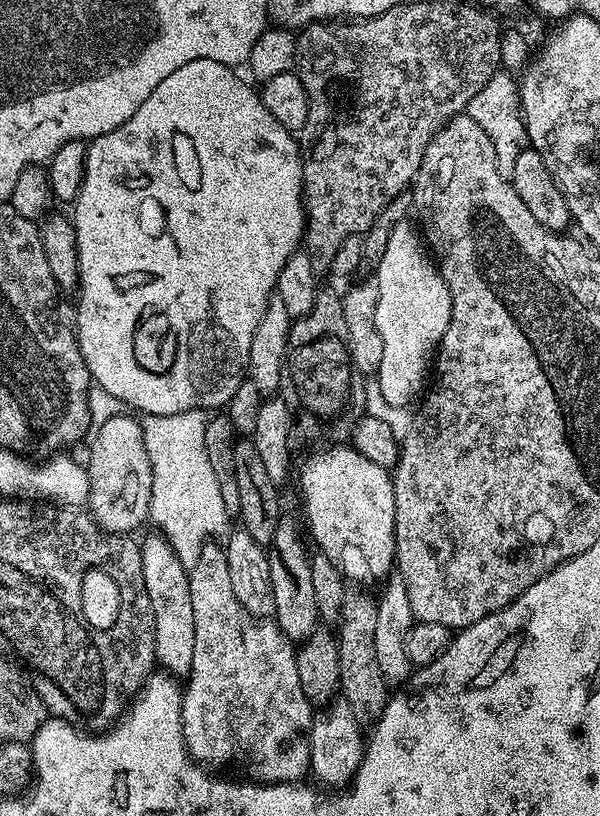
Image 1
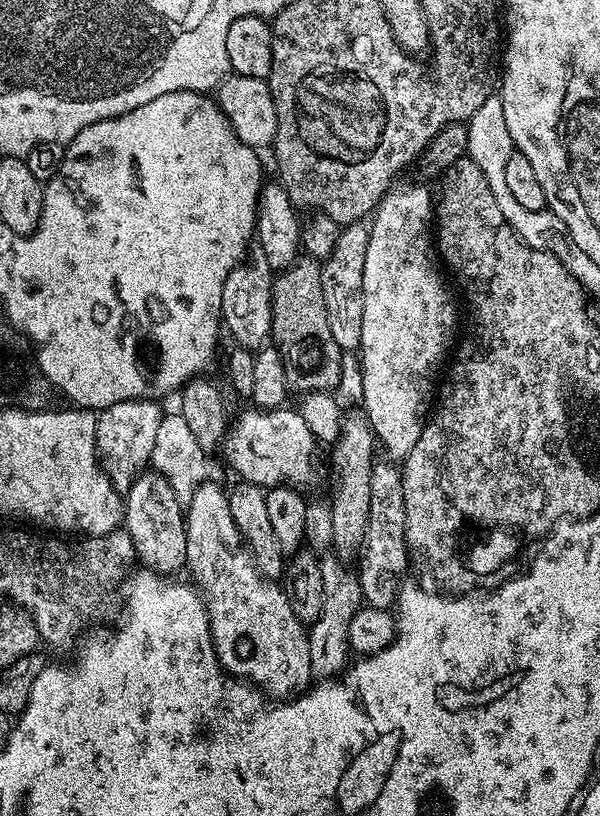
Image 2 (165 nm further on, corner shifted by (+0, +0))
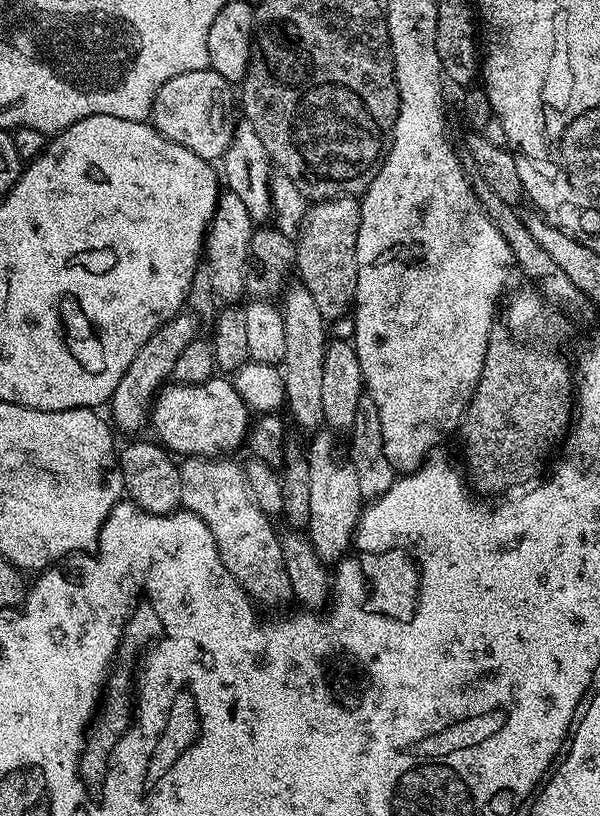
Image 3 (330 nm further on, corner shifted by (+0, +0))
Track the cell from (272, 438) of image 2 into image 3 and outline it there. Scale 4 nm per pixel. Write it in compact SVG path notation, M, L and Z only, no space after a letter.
M217 374L211 380L201 384L169 383L156 394L155 401L150 409L151 427L156 427L159 443L163 444L173 454L189 456L214 456L232 454L239 444L245 443L250 432L250 409L247 402L238 394L232 385L231 379Z

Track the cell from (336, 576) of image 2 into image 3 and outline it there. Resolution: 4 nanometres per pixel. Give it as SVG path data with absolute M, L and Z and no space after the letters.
M320 430L307 447L310 466L310 522L306 535L312 540L318 558L325 562L339 562L352 548L352 538L360 521L362 497L358 490L358 474L354 474L352 461L343 451L336 449L333 433Z

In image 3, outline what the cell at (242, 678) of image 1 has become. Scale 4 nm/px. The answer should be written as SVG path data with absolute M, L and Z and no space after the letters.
M189 456L179 461L180 477L182 478L182 498L181 505L187 511L195 512L210 526L210 534L214 534L214 542L218 546L218 554L234 574L245 592L252 597L257 605L263 604L284 604L287 600L293 599L290 578L286 572L284 559L282 558L282 546L278 532L272 529L273 521L256 504L255 496L250 494L246 486L243 467L235 464L232 458L217 458L214 456Z

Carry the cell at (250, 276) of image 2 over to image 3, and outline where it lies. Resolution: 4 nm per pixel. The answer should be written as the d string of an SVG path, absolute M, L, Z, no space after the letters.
M225 191L216 202L216 212L206 233L206 267L210 270L212 285L217 297L224 302L236 302L245 295L248 287L252 234L254 225L246 205L238 194Z

